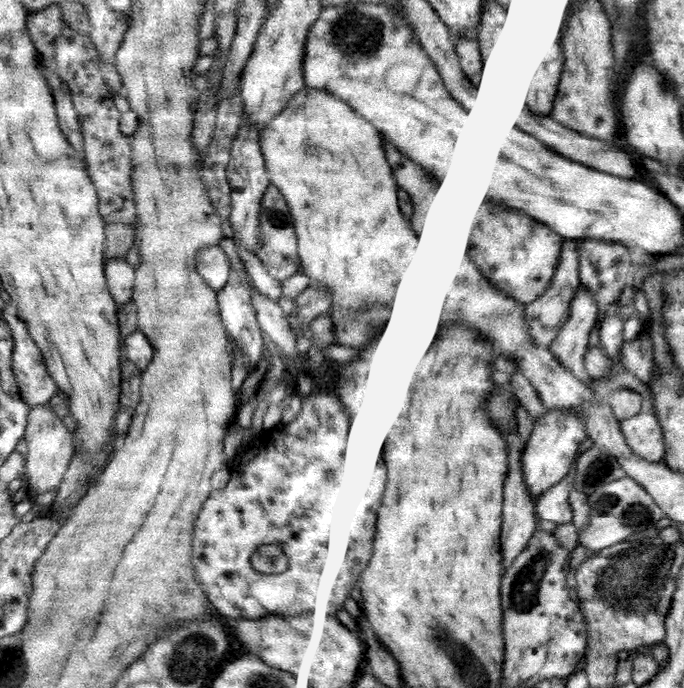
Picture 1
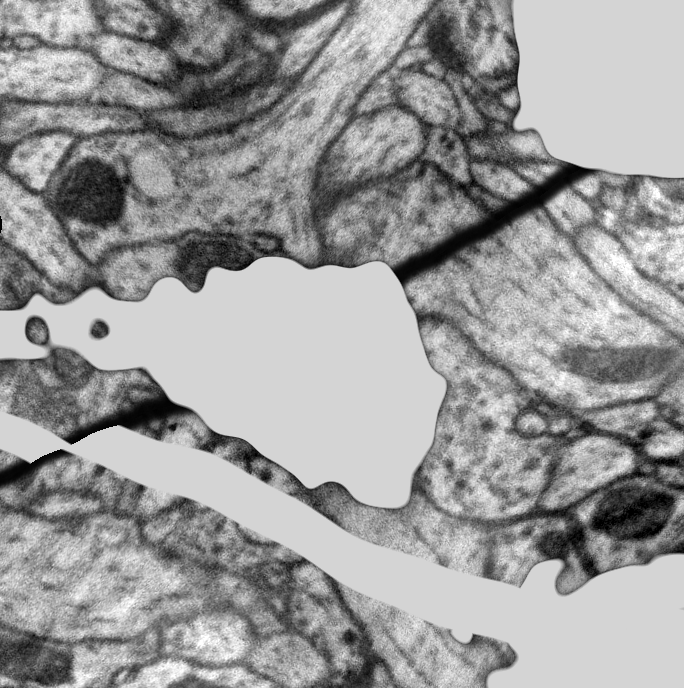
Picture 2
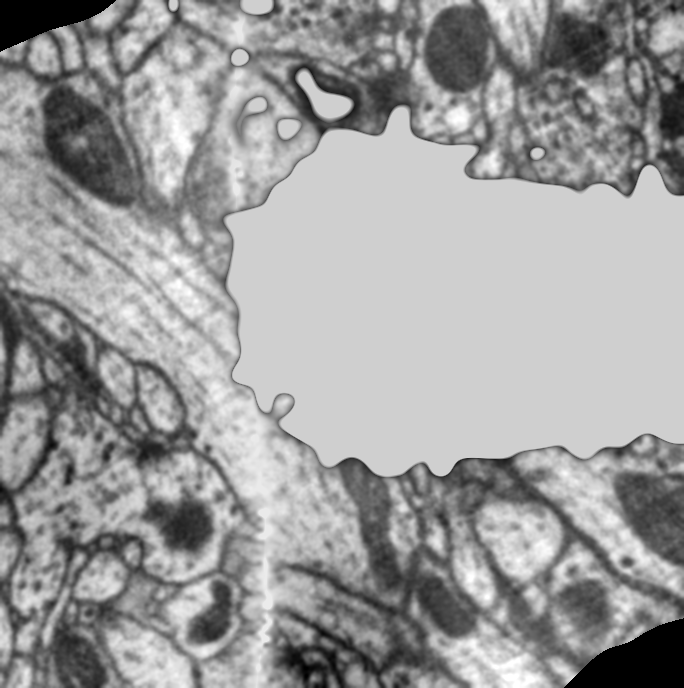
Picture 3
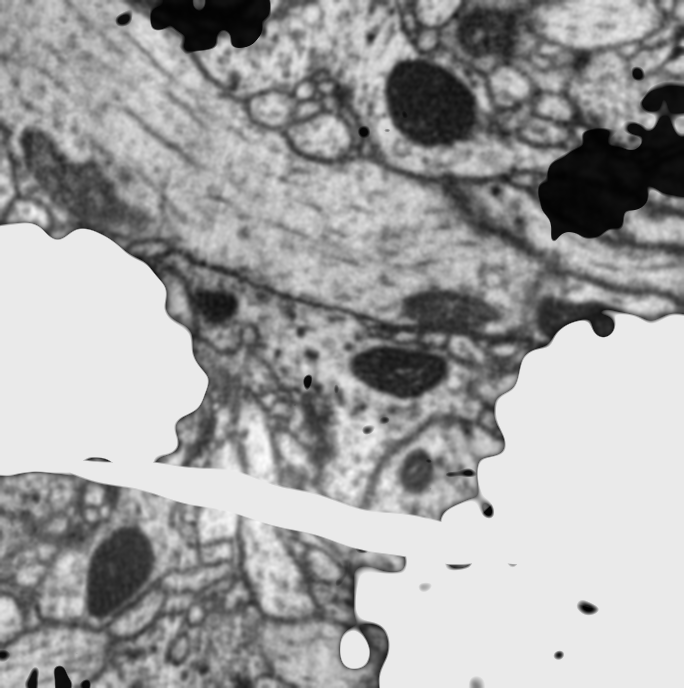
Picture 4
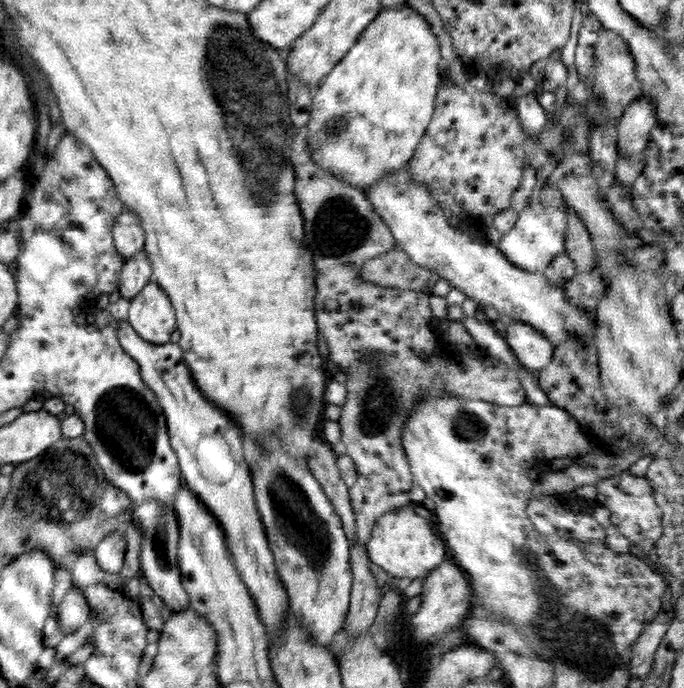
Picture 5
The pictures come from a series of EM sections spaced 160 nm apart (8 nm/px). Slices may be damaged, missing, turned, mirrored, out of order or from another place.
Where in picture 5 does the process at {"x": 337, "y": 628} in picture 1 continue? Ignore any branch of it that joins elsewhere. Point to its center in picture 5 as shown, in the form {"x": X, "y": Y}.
{"x": 402, "y": 544}

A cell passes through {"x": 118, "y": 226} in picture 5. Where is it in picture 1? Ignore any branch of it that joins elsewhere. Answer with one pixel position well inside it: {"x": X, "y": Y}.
{"x": 569, "y": 347}

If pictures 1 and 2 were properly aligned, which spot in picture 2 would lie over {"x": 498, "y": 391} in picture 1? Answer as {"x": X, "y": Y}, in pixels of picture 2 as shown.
{"x": 467, "y": 208}

